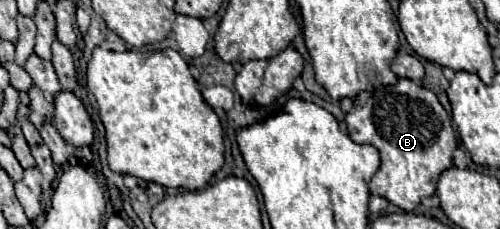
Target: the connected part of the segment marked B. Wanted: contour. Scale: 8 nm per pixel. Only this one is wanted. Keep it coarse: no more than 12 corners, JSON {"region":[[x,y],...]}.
{"region":[[360,92],[348,136],[382,164],[370,194],[406,212],[434,196],[456,134],[434,92]]}

